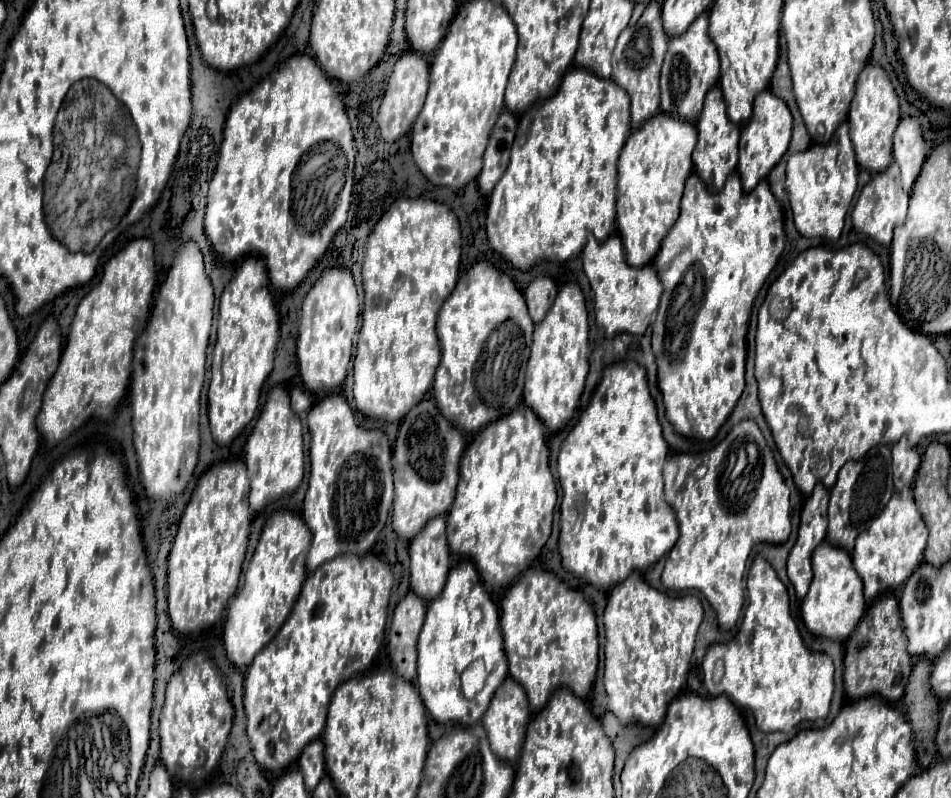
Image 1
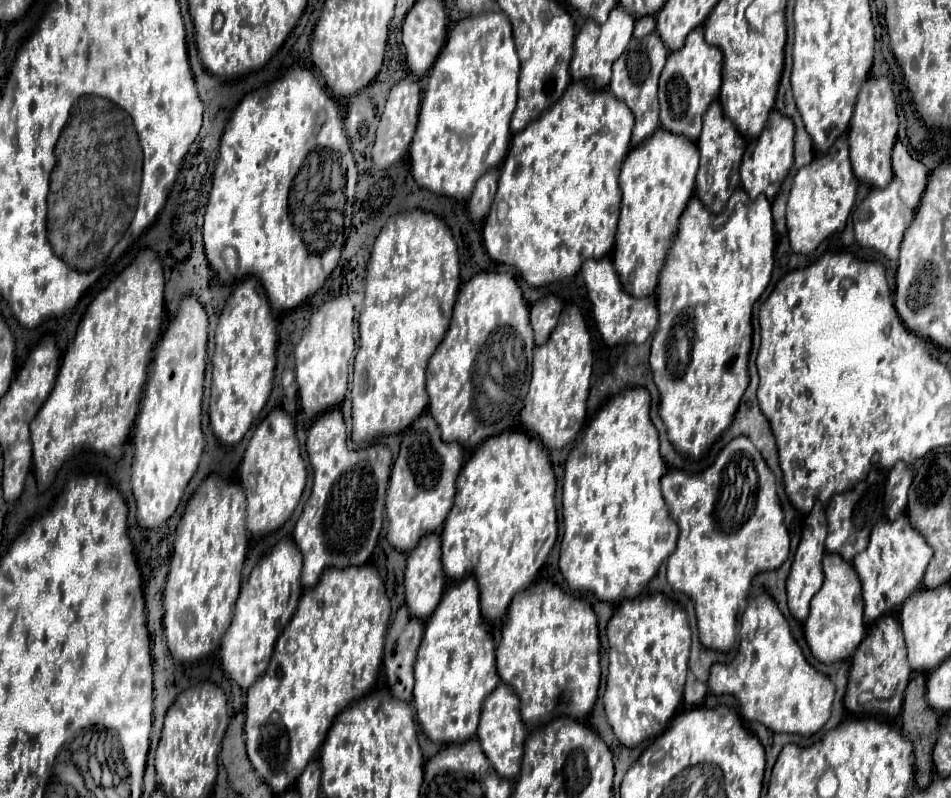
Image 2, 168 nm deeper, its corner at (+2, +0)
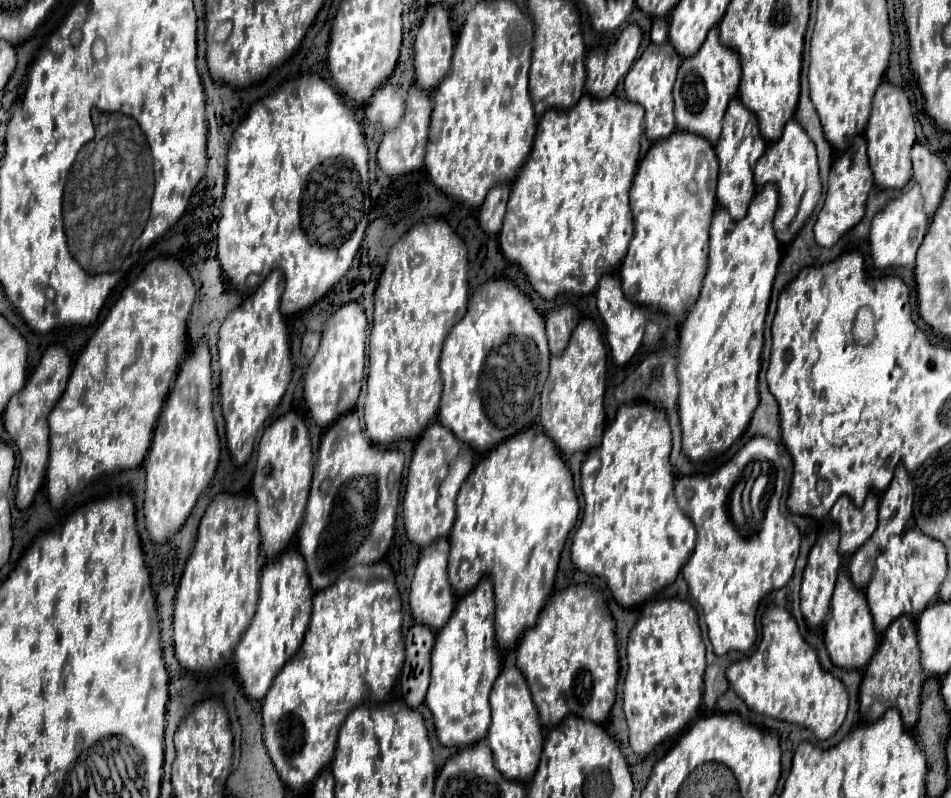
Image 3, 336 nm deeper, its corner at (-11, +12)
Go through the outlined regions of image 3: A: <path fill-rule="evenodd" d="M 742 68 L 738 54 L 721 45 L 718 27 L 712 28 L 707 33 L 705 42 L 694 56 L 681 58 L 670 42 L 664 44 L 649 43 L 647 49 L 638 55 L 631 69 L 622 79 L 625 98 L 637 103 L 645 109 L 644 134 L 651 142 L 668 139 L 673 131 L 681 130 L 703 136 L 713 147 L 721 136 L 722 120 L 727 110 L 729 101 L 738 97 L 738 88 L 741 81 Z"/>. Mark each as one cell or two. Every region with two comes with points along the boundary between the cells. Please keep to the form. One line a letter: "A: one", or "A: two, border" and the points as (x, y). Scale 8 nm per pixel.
A: two, border (682, 59), (677, 68), (676, 78), (671, 90), (676, 128)

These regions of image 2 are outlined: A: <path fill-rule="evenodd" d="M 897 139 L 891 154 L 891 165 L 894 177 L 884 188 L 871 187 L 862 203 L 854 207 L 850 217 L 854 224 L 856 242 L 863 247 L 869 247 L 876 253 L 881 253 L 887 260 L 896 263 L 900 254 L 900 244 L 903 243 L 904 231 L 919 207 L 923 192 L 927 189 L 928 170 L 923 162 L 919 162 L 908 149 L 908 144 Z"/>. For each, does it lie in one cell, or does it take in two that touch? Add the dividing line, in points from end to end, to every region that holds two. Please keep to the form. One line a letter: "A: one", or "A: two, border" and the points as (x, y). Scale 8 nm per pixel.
A: two, border (894, 177), (900, 181), (900, 196), (902, 200), (914, 211)

